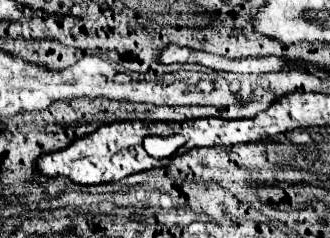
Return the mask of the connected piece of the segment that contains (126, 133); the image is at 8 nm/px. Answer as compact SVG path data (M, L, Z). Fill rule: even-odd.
M141 120L105 124L105 126L97 128L97 132L77 138L65 150L41 156L37 162L37 170L45 176L67 176L75 184L117 182L135 172L159 166L159 162L155 158L151 158L143 148L143 138L147 134L149 134L149 124L141 122ZM97 180L103 180L103 182L97 182Z

